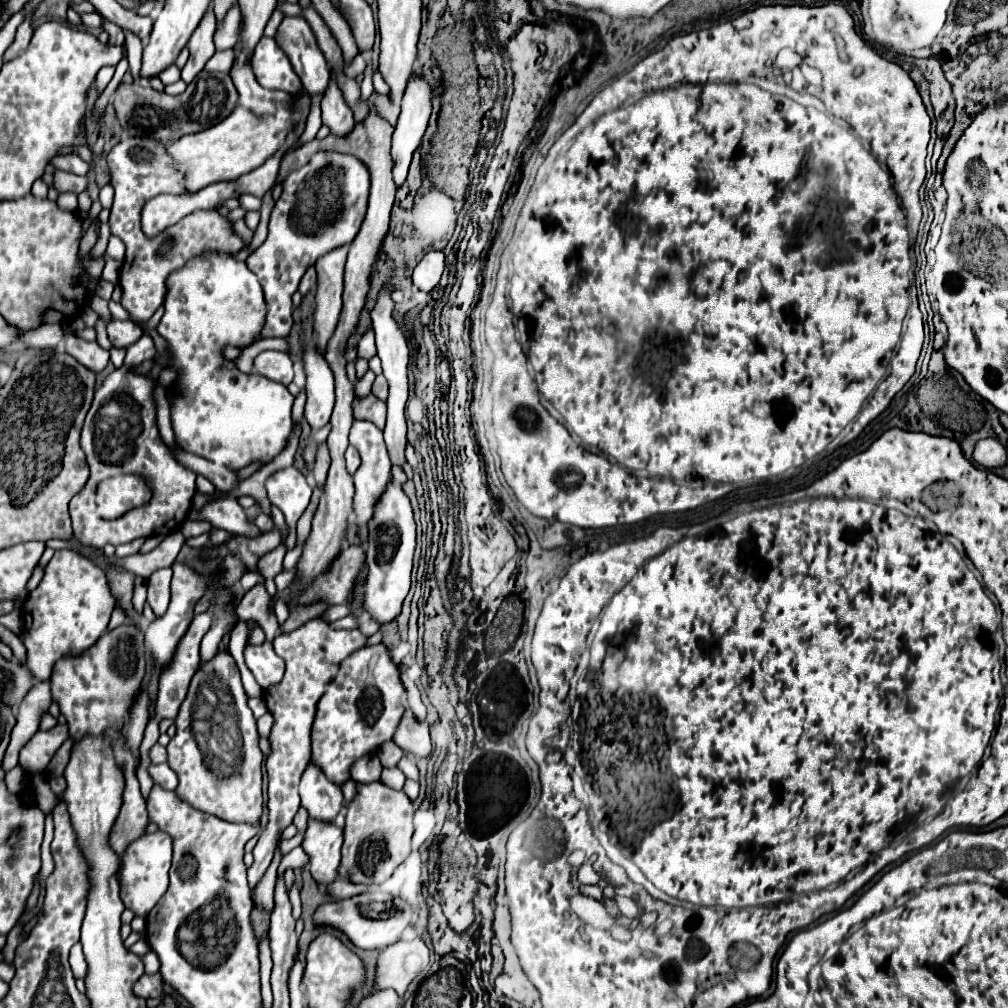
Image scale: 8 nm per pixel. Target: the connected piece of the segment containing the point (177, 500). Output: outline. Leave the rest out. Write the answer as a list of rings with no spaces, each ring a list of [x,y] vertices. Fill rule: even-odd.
[[[142,336],[138,344],[132,344],[126,350],[124,366],[114,370],[104,384],[96,390],[94,402],[88,410],[84,428],[82,428],[82,448],[86,452],[86,460],[90,466],[90,478],[84,484],[84,488],[70,500],[70,516],[72,516],[72,528],[78,542],[92,548],[104,548],[106,544],[124,544],[134,538],[142,536],[156,536],[156,534],[172,534],[180,530],[180,524],[186,520],[192,504],[192,496],[196,492],[196,474],[180,464],[174,458],[174,452],[164,444],[158,432],[156,424],[156,380],[138,374],[134,368],[140,366],[144,360],[154,358],[156,348],[150,336]],[[114,474],[142,474],[148,478],[150,488],[154,492],[154,498],[136,510],[130,510],[126,516],[120,516],[118,520],[102,520],[94,514],[90,498],[94,494],[94,488],[100,480],[114,476]]]

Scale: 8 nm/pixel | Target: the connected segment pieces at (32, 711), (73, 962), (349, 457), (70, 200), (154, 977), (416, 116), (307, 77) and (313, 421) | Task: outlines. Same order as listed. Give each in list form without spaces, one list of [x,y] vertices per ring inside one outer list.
[[[48,680],[36,682],[34,688],[28,692],[28,696],[22,700],[22,704],[18,708],[16,724],[12,728],[12,740],[4,754],[4,762],[2,762],[4,772],[12,770],[18,764],[18,752],[20,752],[22,744],[26,744],[26,740],[30,740],[30,736],[34,736],[34,732],[38,732],[40,718],[42,718],[42,714],[48,712],[50,702],[52,702],[52,690],[50,690]]]
[[[76,944],[72,950],[70,950],[70,966],[72,966],[72,972],[76,978],[86,978],[86,970],[88,970],[88,964],[86,964],[86,958],[84,958],[84,952],[82,952],[82,946]]]
[[[348,446],[348,450],[346,450],[346,468],[350,474],[354,474],[360,468],[360,456],[352,446]]]
[[[74,193],[61,194],[57,199],[57,204],[64,210],[78,209],[78,195]]]
[[[156,972],[156,974],[140,976],[138,982],[134,984],[134,990],[136,990],[136,996],[140,998],[162,998],[162,992],[164,992],[162,974]]]
[[[412,74],[402,98],[402,114],[392,136],[394,182],[400,186],[406,180],[414,150],[420,146],[432,114],[432,86],[420,74]]]
[[[286,16],[278,26],[274,40],[288,56],[308,94],[314,96],[316,92],[324,92],[330,80],[330,68],[308,22],[298,16]]]
[[[308,346],[304,358],[306,372],[306,410],[304,418],[312,426],[312,430],[320,430],[330,422],[330,414],[334,408],[334,378],[324,360],[312,346]]]

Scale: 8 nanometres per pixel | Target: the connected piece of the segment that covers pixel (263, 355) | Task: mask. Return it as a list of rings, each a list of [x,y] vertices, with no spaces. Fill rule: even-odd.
[[[276,350],[260,352],[254,358],[254,372],[264,378],[270,378],[274,382],[282,382],[284,386],[288,386],[294,376],[292,360],[288,358],[288,354],[276,352]]]

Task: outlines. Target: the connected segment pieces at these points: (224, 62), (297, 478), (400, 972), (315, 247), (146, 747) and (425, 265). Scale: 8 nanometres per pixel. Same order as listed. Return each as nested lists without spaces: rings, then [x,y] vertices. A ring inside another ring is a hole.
[[[234,50],[214,52],[214,56],[206,62],[206,70],[208,72],[228,72],[232,60],[234,60]]]
[[[296,468],[278,470],[266,480],[267,497],[271,504],[278,506],[288,522],[289,534],[285,545],[287,551],[295,546],[296,523],[310,504],[312,486],[306,482],[304,474]]]
[[[422,938],[412,942],[396,942],[378,956],[378,990],[394,988],[404,996],[408,984],[430,964],[430,950]]]
[[[316,152],[302,168],[282,180],[282,196],[272,208],[266,242],[246,258],[246,266],[258,276],[266,296],[266,322],[262,338],[284,338],[292,330],[292,294],[304,272],[316,260],[344,244],[352,244],[366,216],[370,196],[370,170],[352,156],[340,152]]]
[[[206,611],[194,616],[194,620],[192,620],[192,624],[190,624],[190,628],[188,628],[188,632],[186,632],[186,636],[182,638],[182,644],[178,644],[178,656],[174,656],[174,668],[170,668],[170,672],[166,672],[166,676],[160,676],[160,690],[158,690],[158,700],[156,700],[156,712],[154,712],[154,716],[150,718],[148,726],[146,726],[146,734],[144,734],[142,748],[140,748],[140,756],[142,756],[142,760],[140,760],[140,768],[138,768],[138,780],[140,780],[142,796],[144,796],[146,800],[148,800],[148,796],[150,796],[152,786],[154,786],[152,776],[148,774],[148,766],[152,764],[148,752],[150,752],[150,748],[156,744],[156,740],[158,740],[158,736],[160,736],[160,732],[158,732],[160,722],[166,720],[166,718],[176,718],[178,708],[180,708],[180,704],[182,704],[184,698],[186,698],[186,692],[188,692],[190,680],[192,680],[192,676],[196,674],[196,670],[198,670],[198,662],[200,662],[200,656],[198,656],[200,640],[202,640],[202,636],[210,630],[212,622],[214,622],[212,612]]]
[[[442,250],[428,252],[420,260],[420,264],[414,268],[412,284],[422,292],[432,292],[438,286],[440,278],[442,278],[444,266],[446,266],[446,254]]]

